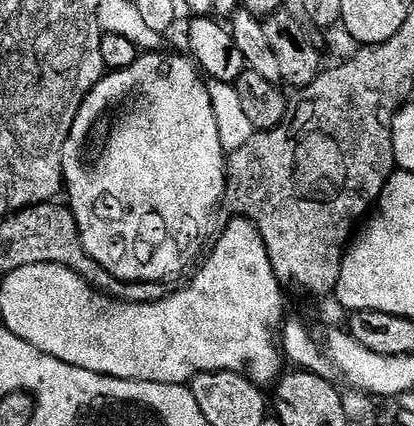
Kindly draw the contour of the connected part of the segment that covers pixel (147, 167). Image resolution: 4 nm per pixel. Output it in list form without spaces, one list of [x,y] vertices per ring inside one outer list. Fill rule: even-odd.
[[[164,54],[141,55],[134,66],[121,72],[109,71],[98,81],[94,90],[90,90],[90,94],[82,102],[78,118],[74,118],[74,126],[70,130],[70,138],[66,138],[62,154],[64,180],[70,180],[66,202],[74,202],[72,214],[86,254],[97,269],[100,267],[102,271],[109,272],[116,280],[152,280],[149,284],[140,284],[136,288],[140,295],[137,297],[147,298],[149,301],[169,295],[170,288],[160,280],[167,276],[182,275],[192,263],[195,265],[205,255],[210,241],[217,235],[216,215],[219,214],[220,203],[224,196],[226,200],[226,193],[230,188],[228,161],[222,146],[220,127],[201,69],[187,55],[160,55]],[[114,100],[124,102],[124,116],[118,116],[108,106]],[[80,152],[106,154],[88,154],[104,156],[98,168],[88,170],[82,168]],[[104,190],[114,200],[104,200]]]

